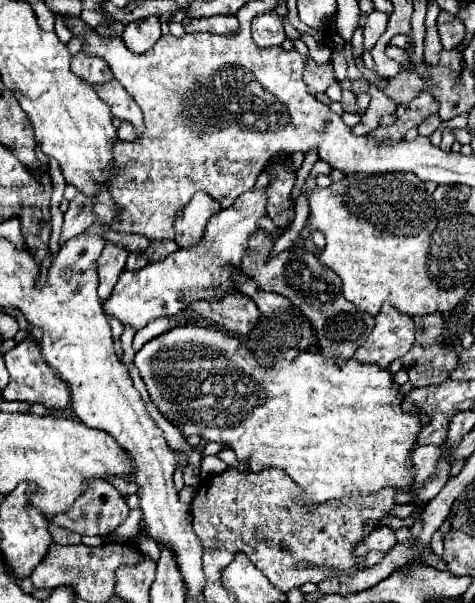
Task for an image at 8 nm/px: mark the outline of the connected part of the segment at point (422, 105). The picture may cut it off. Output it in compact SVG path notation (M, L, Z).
M419 93L419 97L415 97L413 101L409 101L407 105L397 105L397 123L391 127L377 127L375 131L371 131L369 137L375 139L403 139L403 135L411 129L417 127L419 123L423 123L427 117L438 113L439 105L435 101L435 97L427 95L427 93Z

